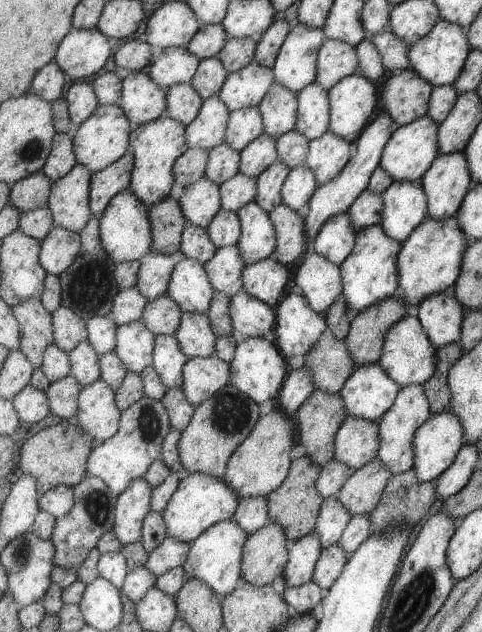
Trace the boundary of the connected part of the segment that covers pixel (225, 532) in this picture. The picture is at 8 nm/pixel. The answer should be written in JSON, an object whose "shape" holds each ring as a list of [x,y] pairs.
{"shape":[[[234,518],[214,524],[191,543],[189,558],[184,565],[187,576],[204,580],[220,597],[240,589],[247,581],[243,570],[243,549],[248,538],[249,533]]]}

